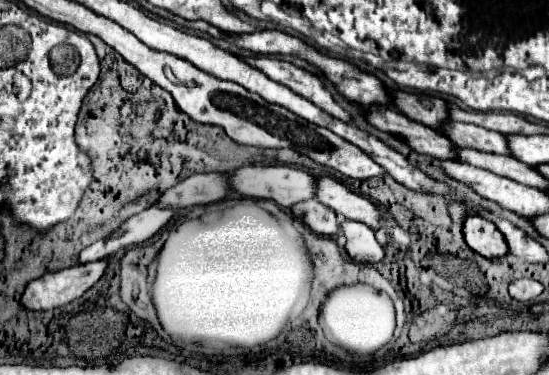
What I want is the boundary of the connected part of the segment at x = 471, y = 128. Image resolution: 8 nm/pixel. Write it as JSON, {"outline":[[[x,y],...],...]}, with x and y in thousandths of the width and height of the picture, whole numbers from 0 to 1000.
{"outline":[[[816,323],[816,333],[809,333],[809,344],[801,355],[812,360],[834,392],[860,392],[860,397],[874,397],[885,408],[929,413],[918,360],[911,360],[903,349],[889,349],[871,333]]]}

